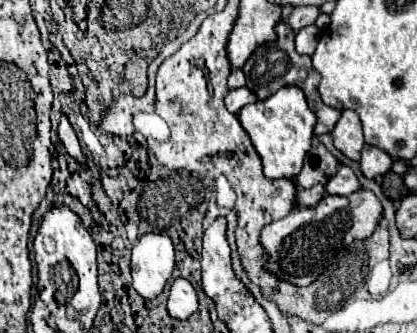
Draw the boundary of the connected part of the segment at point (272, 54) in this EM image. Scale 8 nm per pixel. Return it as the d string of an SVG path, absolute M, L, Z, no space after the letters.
M280 22L276 26L276 34L278 38L274 42L266 42L262 46L258 46L254 50L254 54L248 58L248 62L244 64L244 74L246 74L246 80L248 80L248 88L258 96L258 98L268 98L272 96L276 90L280 90L282 86L300 86L306 94L306 100L310 104L310 108L316 112L318 116L318 124L316 124L316 134L326 134L326 132L332 132L334 124L338 122L340 118L340 110L338 108L330 108L326 104L322 104L320 100L320 94L318 94L318 82L320 82L320 74L312 68L312 58L310 56L304 56L304 54L298 54L296 48L294 48L294 30L286 24L286 22Z

